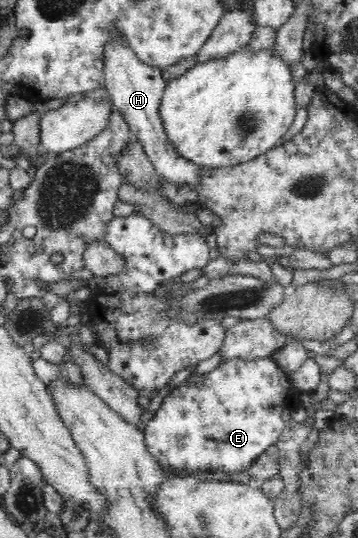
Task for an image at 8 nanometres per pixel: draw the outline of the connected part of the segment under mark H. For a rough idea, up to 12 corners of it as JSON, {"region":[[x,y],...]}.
{"region":[[113,29],[103,47],[107,92],[156,172],[198,183],[161,117],[168,80]]}

